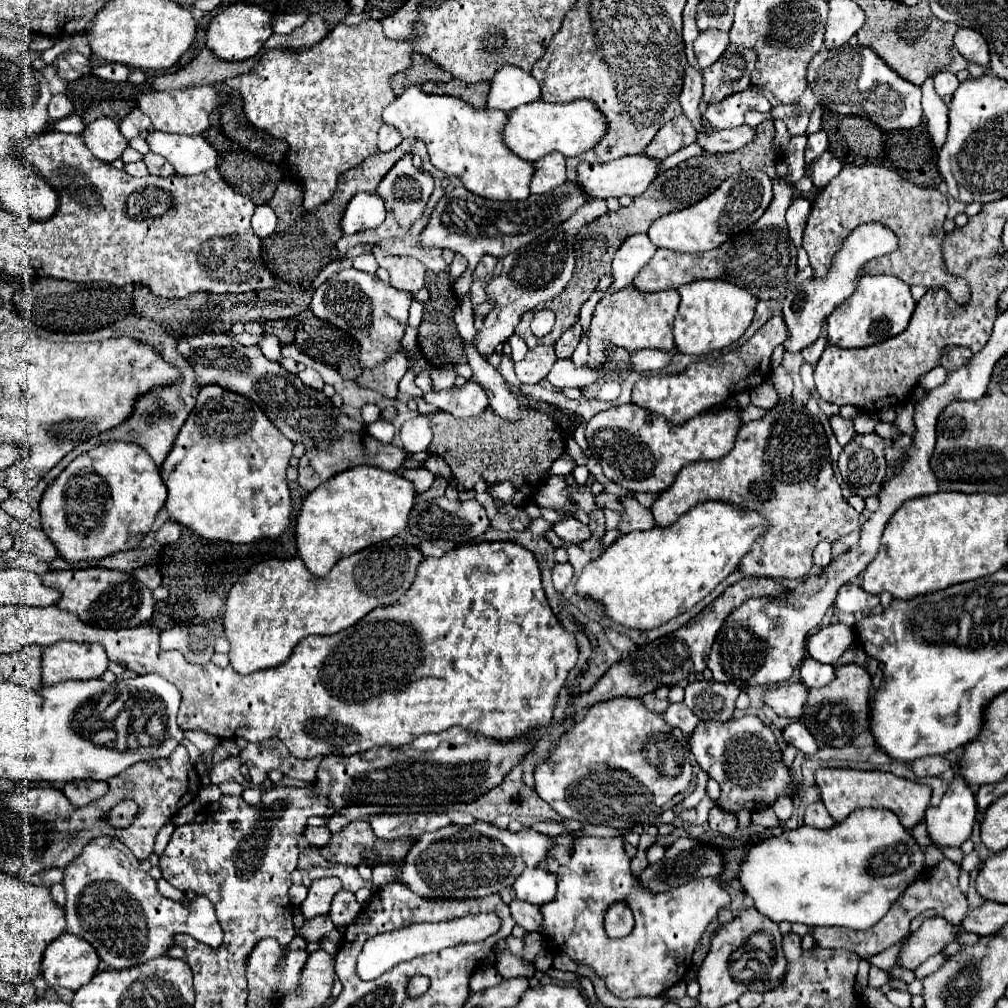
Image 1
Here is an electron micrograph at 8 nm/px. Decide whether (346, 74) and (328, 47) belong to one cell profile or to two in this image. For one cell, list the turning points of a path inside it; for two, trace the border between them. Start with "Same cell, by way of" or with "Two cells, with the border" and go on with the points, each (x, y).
Same cell, by way of (329, 65)

